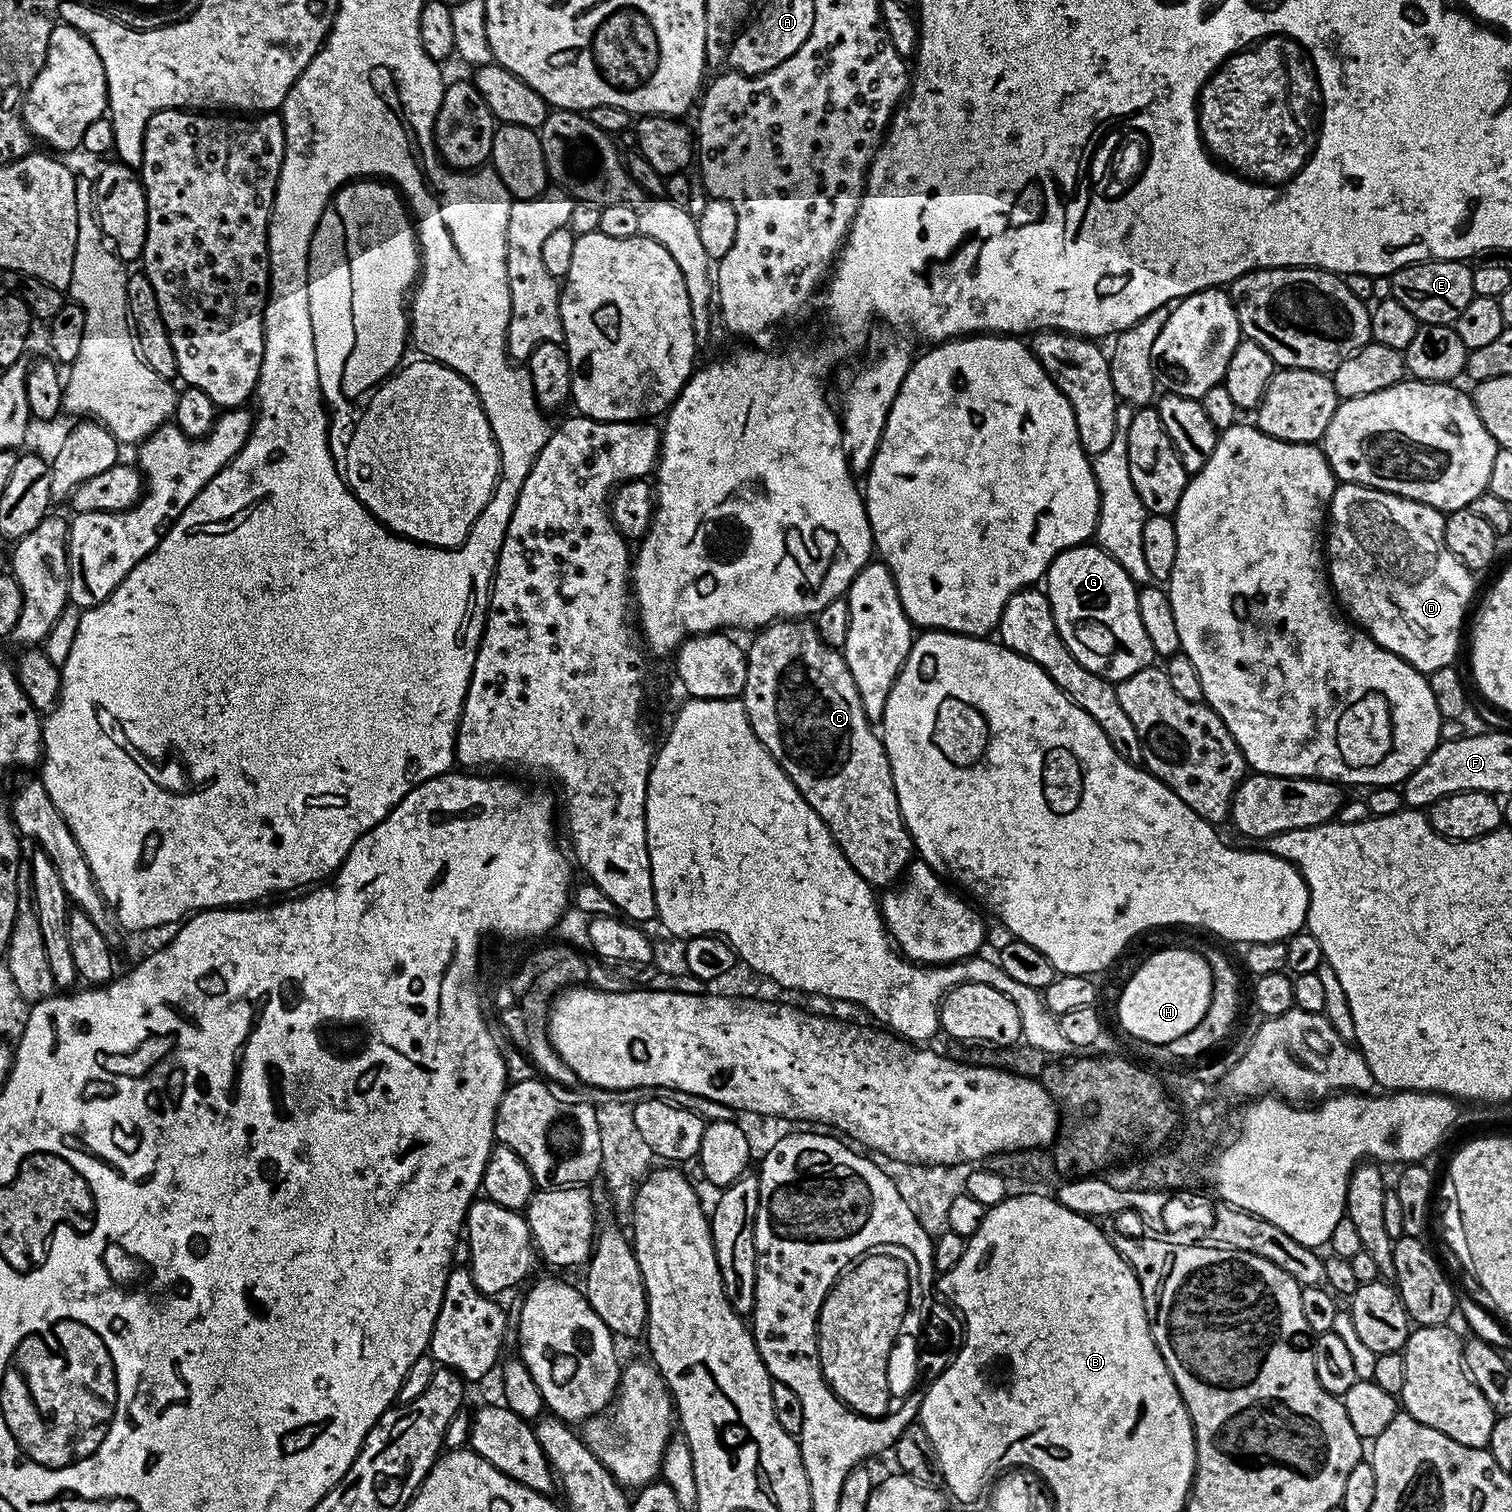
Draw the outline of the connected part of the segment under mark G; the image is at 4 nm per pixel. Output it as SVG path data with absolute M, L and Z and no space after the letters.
M1092 542L1059 552L1048 567L1046 591L1062 642L1086 670L1119 682L1153 663L1150 637L1138 614L1138 586L1109 552Z

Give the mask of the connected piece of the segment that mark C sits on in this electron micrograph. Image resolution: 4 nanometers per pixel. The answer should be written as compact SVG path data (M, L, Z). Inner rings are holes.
M808 618L778 620L753 636L756 637L752 645L746 648L748 661L742 699L758 742L782 766L798 794L810 802L814 814L826 822L834 842L838 842L842 854L846 854L846 862L854 866L856 873L876 890L895 885L914 859L914 845L898 806L888 751L877 729L876 732L872 729L873 721L862 706L858 686L854 686L854 674L846 666L843 651L830 647Z

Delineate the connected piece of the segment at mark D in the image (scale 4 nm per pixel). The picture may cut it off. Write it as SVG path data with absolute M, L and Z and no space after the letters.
M1341 483L1330 505L1330 528L1332 524L1336 544L1329 543L1326 552L1330 557L1328 575L1335 599L1374 642L1425 674L1457 663L1460 627L1472 600L1474 573L1450 554L1444 537L1444 518L1445 513L1437 508L1361 484Z

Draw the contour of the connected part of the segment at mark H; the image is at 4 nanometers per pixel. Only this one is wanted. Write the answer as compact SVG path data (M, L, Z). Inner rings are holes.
M1164 948L1125 982L1120 992L1120 1024L1136 1040L1166 1046L1202 1022L1211 993L1212 975L1199 951Z

